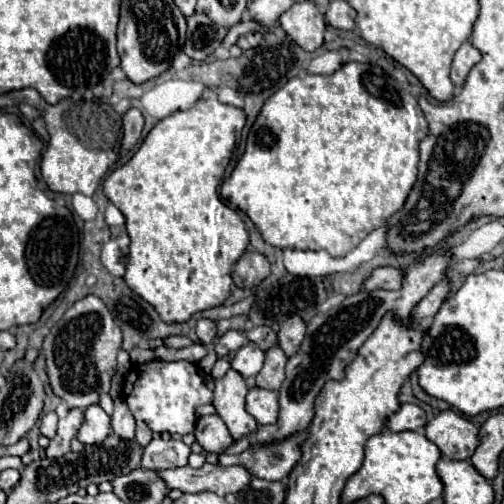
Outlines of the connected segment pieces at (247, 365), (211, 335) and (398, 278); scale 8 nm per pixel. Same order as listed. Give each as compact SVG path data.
M250 342L236 352L232 360L232 370L236 370L244 378L252 378L262 370L262 364L264 364L264 352Z
M198 320L196 336L198 336L200 344L210 348L214 344L214 340L216 340L216 324L212 320Z
M376 268L372 276L364 282L366 292L372 290L398 290L402 286L402 270L398 268Z

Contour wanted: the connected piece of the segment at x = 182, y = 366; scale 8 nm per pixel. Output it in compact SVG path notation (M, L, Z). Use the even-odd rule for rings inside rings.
M152 360L138 370L130 370L124 382L124 400L136 420L146 422L152 432L158 434L192 434L196 426L194 410L212 400L212 390L206 388L204 378L192 362L164 362Z

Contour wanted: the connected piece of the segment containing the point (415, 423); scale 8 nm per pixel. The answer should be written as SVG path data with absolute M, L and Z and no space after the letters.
M402 404L398 412L386 418L386 428L392 432L404 430L422 430L426 424L426 412L416 404Z

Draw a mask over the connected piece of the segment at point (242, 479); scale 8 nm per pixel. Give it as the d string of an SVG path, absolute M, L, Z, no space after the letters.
M204 464L202 468L192 468L192 466L182 466L182 468L168 468L168 470L158 470L158 476L166 482L168 488L178 488L182 492L214 492L218 496L226 494L236 494L240 492L252 476L244 466L214 466L214 464Z

